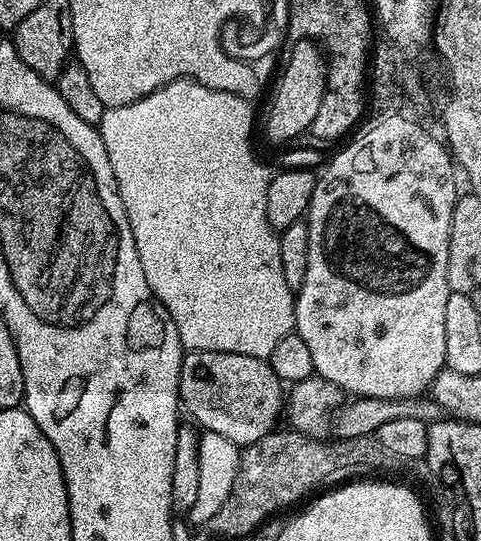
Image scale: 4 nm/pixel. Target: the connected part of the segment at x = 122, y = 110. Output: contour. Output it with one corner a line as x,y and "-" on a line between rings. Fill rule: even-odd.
181,80
166,84
161,90
155,90
137,102
107,107
98,129
102,144
106,144
106,156
110,156
110,168
114,168
114,180
124,205
126,220
130,220
130,232
134,232
134,244
138,248
138,260
142,260
142,272
146,272
146,284
150,284
150,292
154,292
166,312
170,312
170,320
174,320
174,328
178,328
181,346
185,351
230,352
267,360
278,345
278,340
295,331
296,296
290,284
286,284
286,275
282,273
280,235
273,230
270,220
266,220
266,188
270,170
256,159
252,151
251,105
253,103
241,94
206,88
200,82

